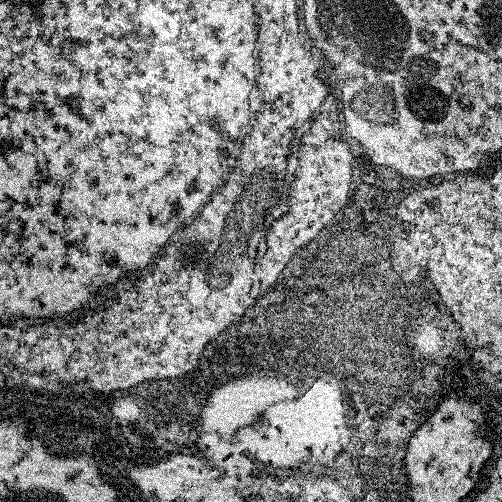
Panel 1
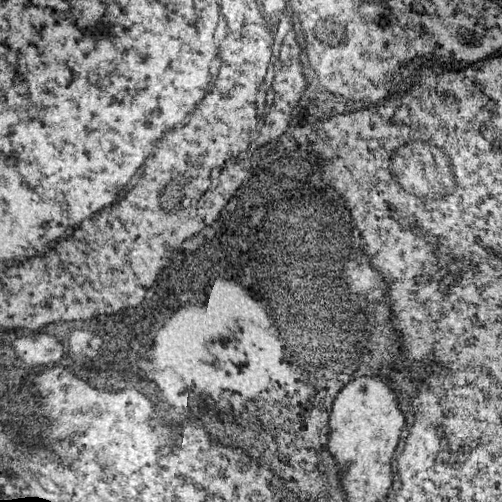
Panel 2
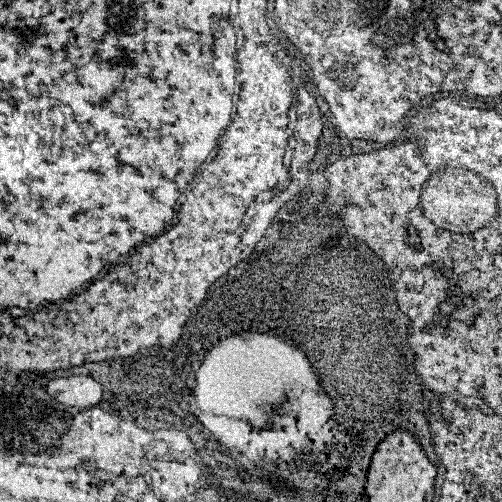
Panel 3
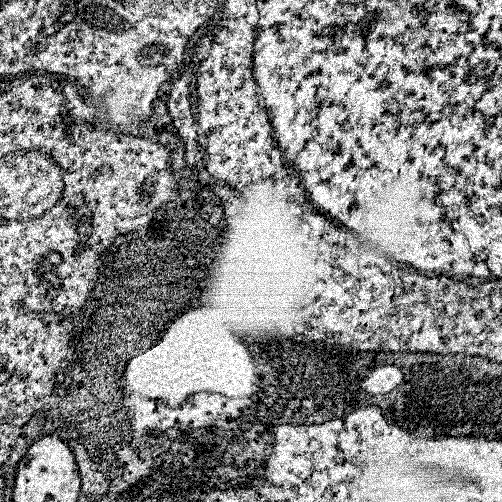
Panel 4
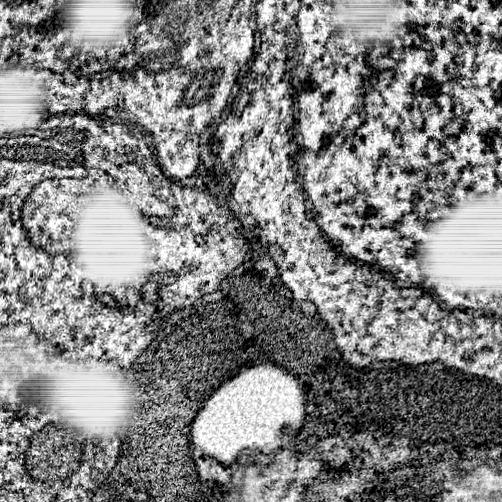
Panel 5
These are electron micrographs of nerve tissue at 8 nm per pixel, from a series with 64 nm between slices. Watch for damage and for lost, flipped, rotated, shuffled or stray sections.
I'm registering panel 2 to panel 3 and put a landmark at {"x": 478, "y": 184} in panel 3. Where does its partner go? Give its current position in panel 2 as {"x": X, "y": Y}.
{"x": 442, "y": 156}

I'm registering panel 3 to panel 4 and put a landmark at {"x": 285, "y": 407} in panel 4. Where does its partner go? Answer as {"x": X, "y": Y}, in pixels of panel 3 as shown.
{"x": 173, "y": 419}

